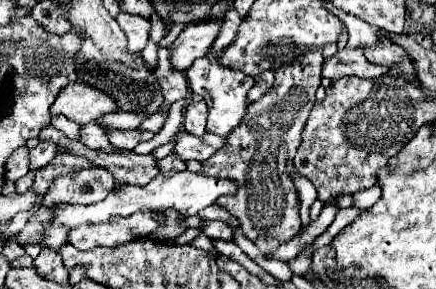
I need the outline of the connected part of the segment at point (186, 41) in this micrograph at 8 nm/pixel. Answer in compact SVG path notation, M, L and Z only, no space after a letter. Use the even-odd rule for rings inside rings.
M203 21L189 25L173 43L171 61L179 71L187 71L197 57L203 57L217 35L221 33L221 21Z

